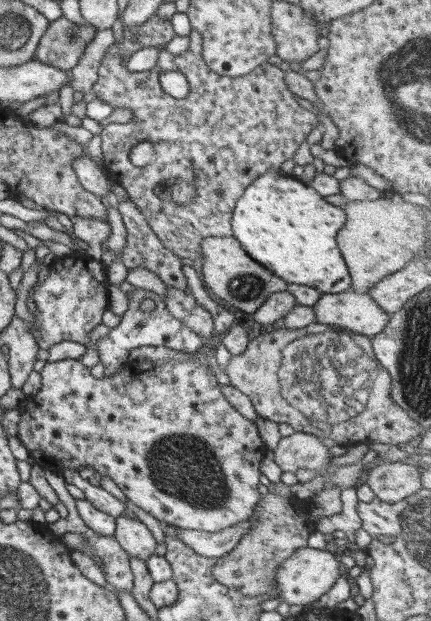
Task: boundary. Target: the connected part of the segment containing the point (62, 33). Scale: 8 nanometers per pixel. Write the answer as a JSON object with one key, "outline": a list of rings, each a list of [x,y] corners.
{"outline":[[[60,17],[48,24],[36,47],[36,59],[46,66],[70,71],[83,53],[86,43],[92,40],[96,32],[90,24],[83,22],[76,26]]]}

